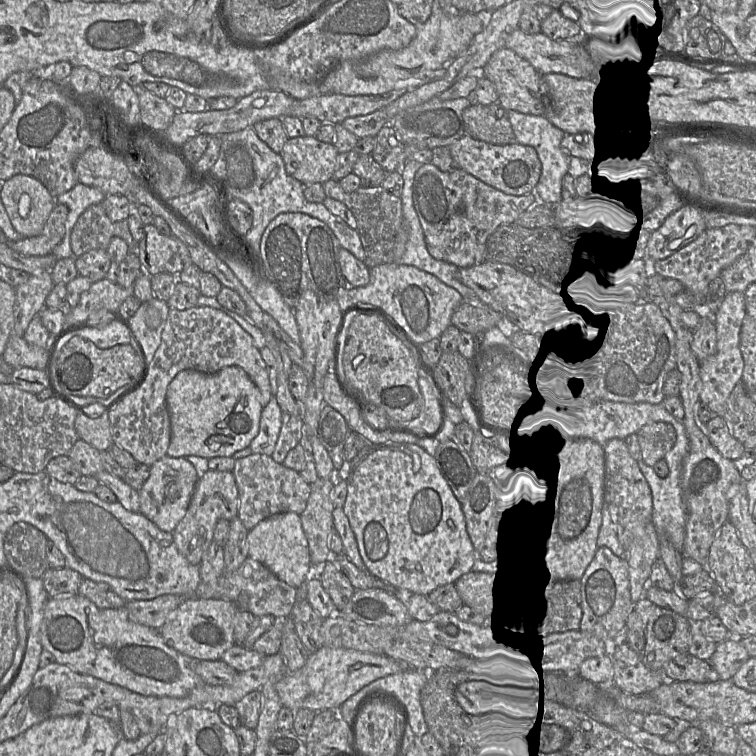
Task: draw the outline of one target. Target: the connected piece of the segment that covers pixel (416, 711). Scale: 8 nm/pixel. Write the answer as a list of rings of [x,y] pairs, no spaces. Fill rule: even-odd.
[[[404,669],[395,674],[384,676],[363,687],[357,693],[348,698],[341,706],[341,717],[347,723],[351,722],[357,712],[372,700],[389,700],[397,703],[409,714],[410,726],[417,738],[421,738],[428,730],[425,722],[423,709],[420,701],[420,693],[425,687],[430,672],[423,672],[416,669]]]

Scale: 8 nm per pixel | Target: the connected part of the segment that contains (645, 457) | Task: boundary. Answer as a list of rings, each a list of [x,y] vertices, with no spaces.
[[[653,422],[644,425],[636,433],[642,460],[653,467],[675,443],[672,426],[664,422]]]

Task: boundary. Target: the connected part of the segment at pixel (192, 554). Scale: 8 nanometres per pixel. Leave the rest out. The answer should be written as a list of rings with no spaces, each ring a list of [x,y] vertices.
[[[206,471],[196,484],[184,517],[172,532],[178,551],[191,564],[199,566],[204,552],[213,541],[214,529],[220,519],[232,520],[238,516],[238,491],[234,475],[229,471]]]

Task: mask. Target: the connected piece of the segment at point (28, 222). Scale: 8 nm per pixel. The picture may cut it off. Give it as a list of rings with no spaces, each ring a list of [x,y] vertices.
[[[16,174],[3,182],[1,201],[13,228],[23,237],[38,236],[55,206],[55,199],[35,177]]]

